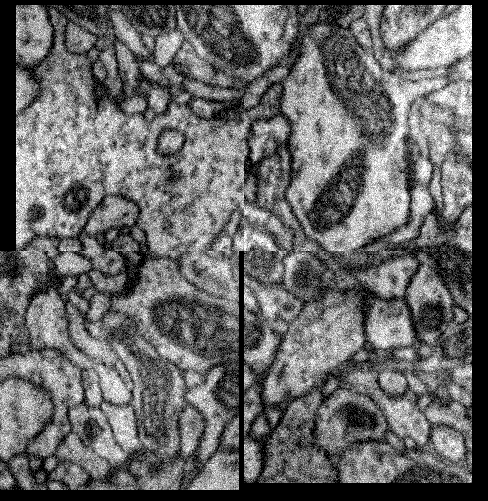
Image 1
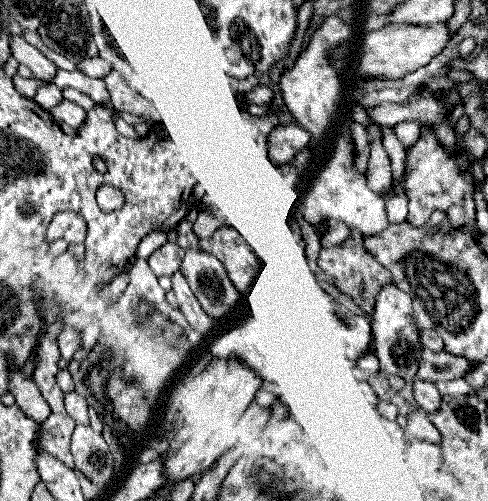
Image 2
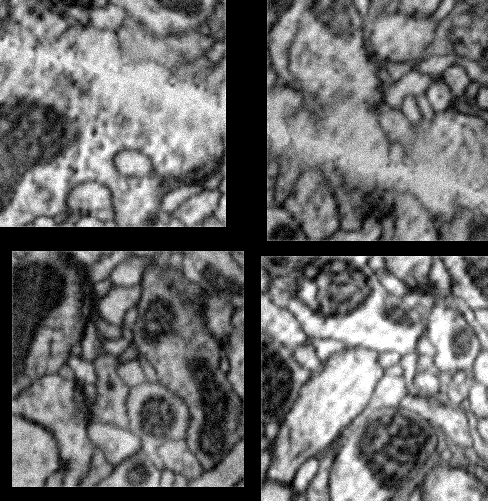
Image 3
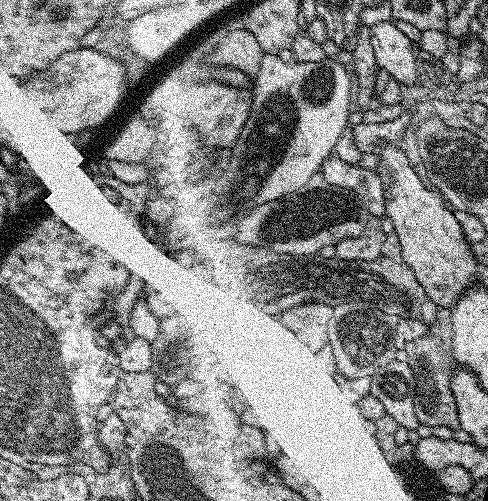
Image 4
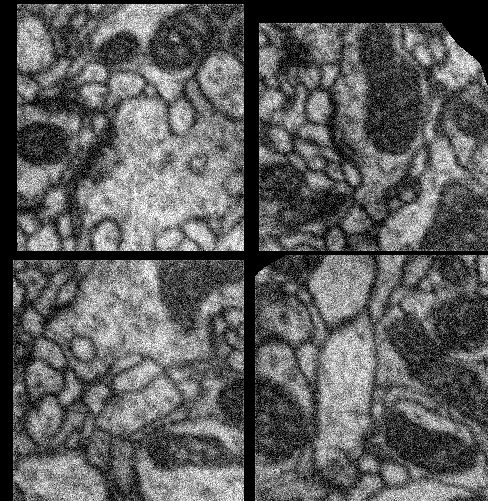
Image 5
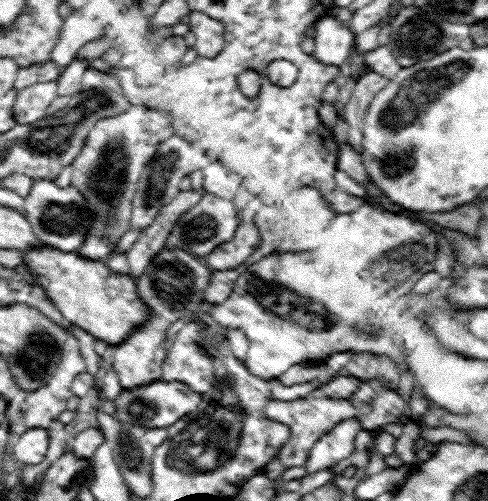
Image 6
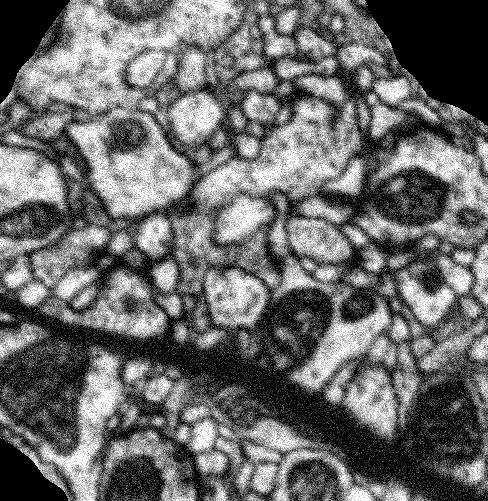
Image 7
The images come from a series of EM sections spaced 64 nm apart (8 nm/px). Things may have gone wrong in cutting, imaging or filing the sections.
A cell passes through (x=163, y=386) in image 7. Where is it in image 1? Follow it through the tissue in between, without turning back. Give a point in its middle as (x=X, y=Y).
(x=125, y=250)

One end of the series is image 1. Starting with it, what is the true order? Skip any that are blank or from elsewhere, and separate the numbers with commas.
1, 6, 2, 3, 7, 5, 4

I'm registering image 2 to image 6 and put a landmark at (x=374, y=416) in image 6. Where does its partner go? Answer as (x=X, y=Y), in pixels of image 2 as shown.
(x=447, y=113)

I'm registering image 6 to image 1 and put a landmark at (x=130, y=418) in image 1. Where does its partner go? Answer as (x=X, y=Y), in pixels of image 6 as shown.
(x=9, y=119)

